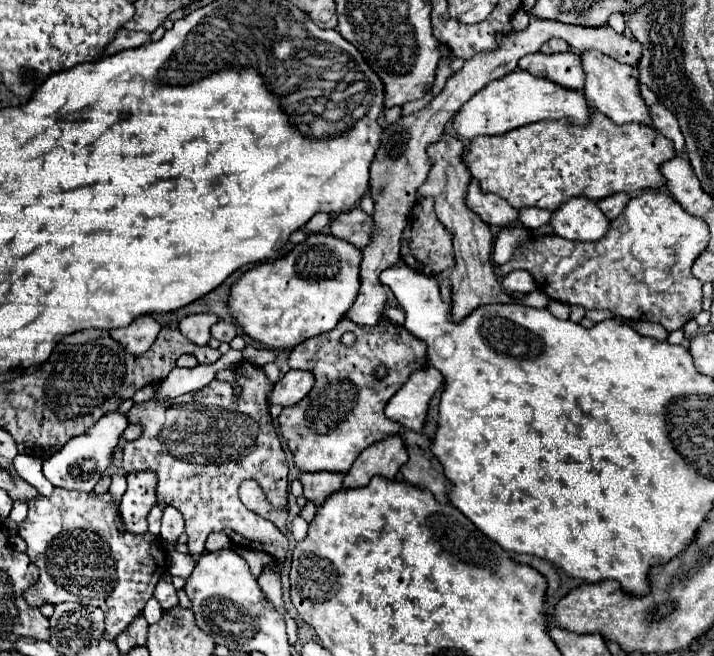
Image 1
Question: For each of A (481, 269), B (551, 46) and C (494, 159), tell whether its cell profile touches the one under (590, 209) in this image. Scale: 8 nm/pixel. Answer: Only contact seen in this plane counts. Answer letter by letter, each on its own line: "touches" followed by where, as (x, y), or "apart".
A: apart
B: apart
C: touches (576, 197)

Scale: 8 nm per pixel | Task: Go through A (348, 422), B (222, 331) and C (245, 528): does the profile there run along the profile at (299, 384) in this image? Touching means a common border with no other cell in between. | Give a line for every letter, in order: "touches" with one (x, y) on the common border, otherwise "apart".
A: touches (310, 387)
B: apart
C: touches (269, 394)

